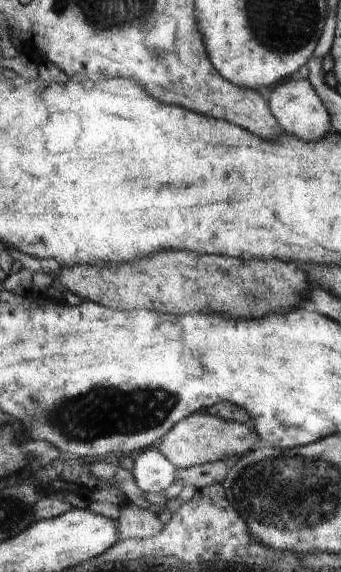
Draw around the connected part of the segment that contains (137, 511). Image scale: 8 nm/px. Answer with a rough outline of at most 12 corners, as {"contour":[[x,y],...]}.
{"contour":[[130,502],[115,523],[122,539],[155,538],[157,515]]}

